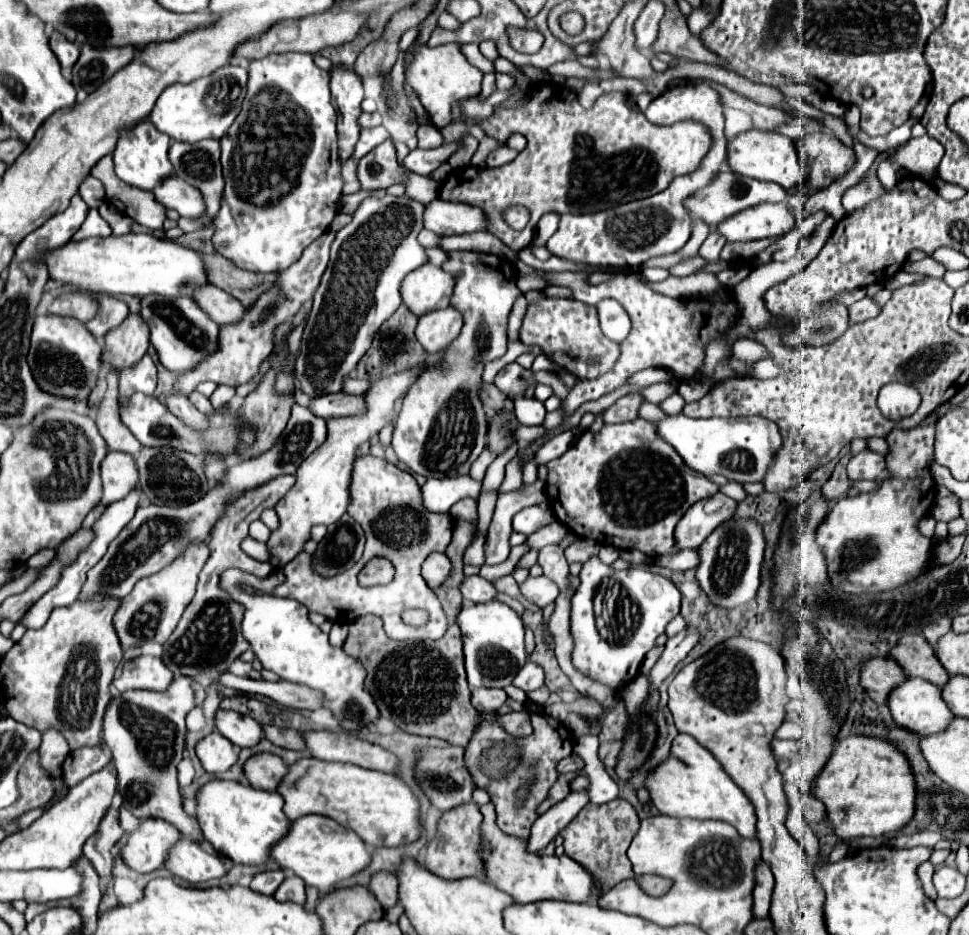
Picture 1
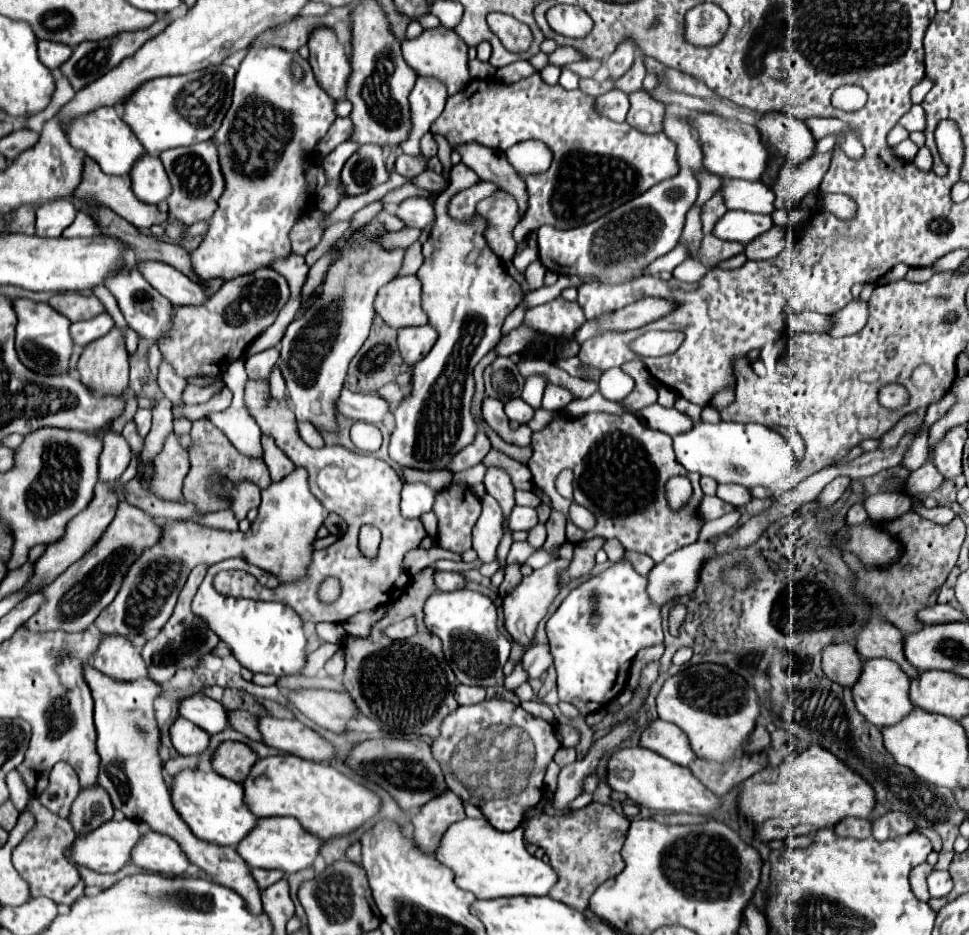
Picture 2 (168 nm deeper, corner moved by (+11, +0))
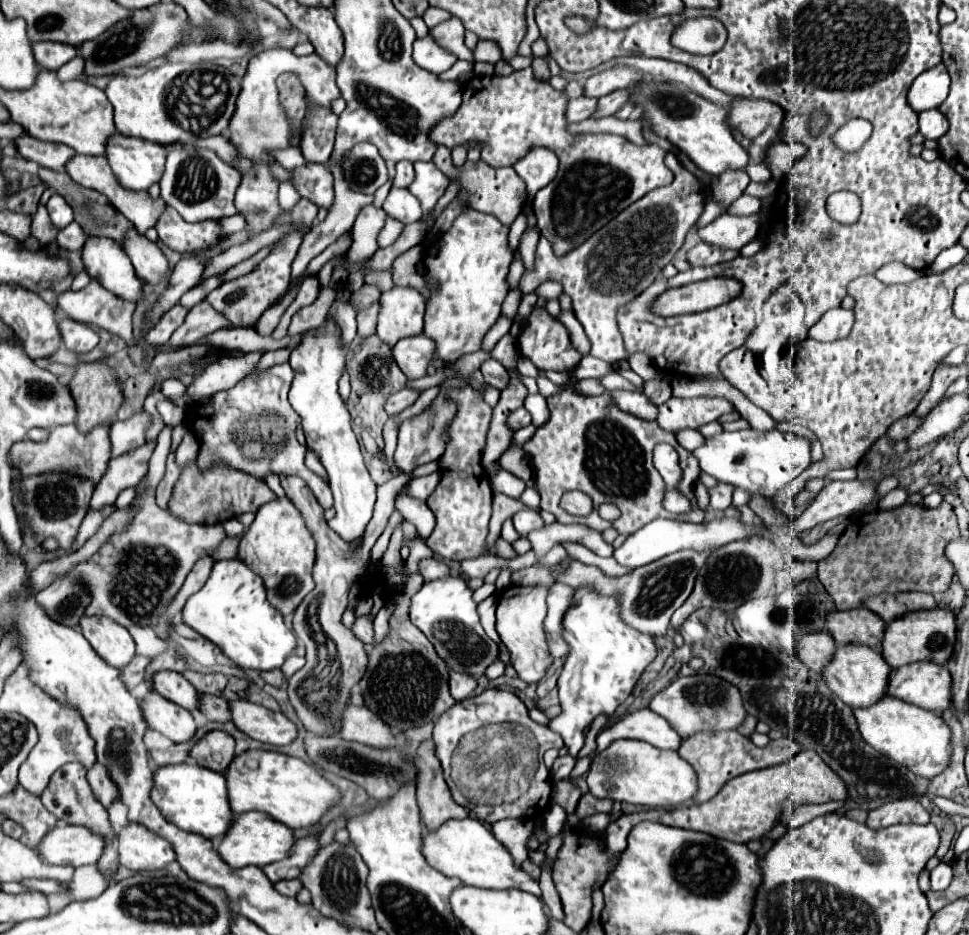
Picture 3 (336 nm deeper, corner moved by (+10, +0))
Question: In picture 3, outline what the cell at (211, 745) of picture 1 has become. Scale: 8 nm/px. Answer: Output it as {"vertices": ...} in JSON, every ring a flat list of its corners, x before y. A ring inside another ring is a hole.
{"vertices":[[149,692,143,698,143,716,149,728,165,734,175,744,189,742,197,732,193,716,185,708,159,696,157,692]]}

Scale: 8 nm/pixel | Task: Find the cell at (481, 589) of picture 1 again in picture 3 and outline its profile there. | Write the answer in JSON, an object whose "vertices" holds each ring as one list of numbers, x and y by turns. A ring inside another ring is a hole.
{"vertices":[[431,558,431,560,423,560,419,564,419,572,423,574,425,580,437,580,437,578,447,578,449,576,449,566,443,560]]}

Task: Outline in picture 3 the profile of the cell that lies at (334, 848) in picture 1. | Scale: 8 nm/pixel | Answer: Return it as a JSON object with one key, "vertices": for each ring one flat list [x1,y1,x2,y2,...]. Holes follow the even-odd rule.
{"vertices":[[245,812,245,814,237,814,237,822,229,830,229,834,225,838,221,838,217,852,233,868,243,868,249,864,263,868,271,862,289,858,289,852,293,850,293,846,295,846,295,836,289,826,277,822,275,818,271,818,265,812]]}

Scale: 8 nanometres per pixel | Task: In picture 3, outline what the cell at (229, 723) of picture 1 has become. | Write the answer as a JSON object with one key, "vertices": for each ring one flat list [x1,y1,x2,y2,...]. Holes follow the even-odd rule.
{"vertices":[[157,672,153,678,155,690,163,696,169,698,171,702,183,706,189,712,199,712,201,702,199,702,199,692,191,682,187,682,181,674,177,672]]}

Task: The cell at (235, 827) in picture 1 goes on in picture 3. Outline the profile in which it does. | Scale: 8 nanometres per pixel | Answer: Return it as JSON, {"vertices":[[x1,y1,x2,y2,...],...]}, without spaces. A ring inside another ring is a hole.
{"vertices":[[175,764,163,766,153,776,153,802,161,808,163,816,181,830,199,834,209,840,221,840,235,822,235,812,229,806,225,776,203,766]]}

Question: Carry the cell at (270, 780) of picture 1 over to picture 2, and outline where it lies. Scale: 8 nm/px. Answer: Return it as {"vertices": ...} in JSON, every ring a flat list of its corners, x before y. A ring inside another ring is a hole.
{"vertices":[[222,742,216,752,212,754,212,768,230,780,242,782,252,764,258,760,258,756,254,756,254,752,250,752,250,748,242,742]]}

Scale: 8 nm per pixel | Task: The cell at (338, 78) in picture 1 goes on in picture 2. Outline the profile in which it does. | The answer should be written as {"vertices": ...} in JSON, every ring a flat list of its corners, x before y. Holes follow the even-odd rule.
{"vertices":[[316,26,310,32,310,66,314,70,320,86,336,100,346,94,346,80,350,76,350,62,342,44,336,38,336,32,326,26]]}

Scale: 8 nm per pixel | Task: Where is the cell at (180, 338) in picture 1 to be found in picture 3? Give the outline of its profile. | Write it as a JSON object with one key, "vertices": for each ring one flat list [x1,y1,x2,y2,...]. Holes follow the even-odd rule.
{"vertices":[[87,238,81,258,91,278,127,302,137,304,145,296,145,284,137,278,125,250,111,238]]}

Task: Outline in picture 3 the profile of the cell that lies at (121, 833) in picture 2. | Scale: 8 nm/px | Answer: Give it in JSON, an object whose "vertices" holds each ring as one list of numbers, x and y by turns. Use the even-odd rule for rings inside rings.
{"vertices":[[55,826,39,844,39,856,49,864,61,866,95,866,105,850,105,838,93,834,93,830,85,826]]}

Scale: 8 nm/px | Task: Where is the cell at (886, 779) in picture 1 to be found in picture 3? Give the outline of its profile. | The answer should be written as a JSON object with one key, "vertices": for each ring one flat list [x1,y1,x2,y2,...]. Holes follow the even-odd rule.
{"vertices":[[801,750,789,762,747,772,743,776,729,780,723,786,723,790,705,804,695,804,675,810,643,810,637,814,623,814,619,820,607,826,603,838,609,852,619,854,625,850,625,840,627,834,631,832,631,826,643,820,651,820,651,822,707,832,723,840,747,844,751,840,761,840,775,824,783,820,781,814,785,812,785,802,791,802,793,806,803,806,803,804,825,804,833,800,845,802,847,798,849,798,847,786,841,782,841,778,837,778,837,774,833,774,833,770,829,770,829,766,825,766,825,762,821,762,821,756,815,750]]}

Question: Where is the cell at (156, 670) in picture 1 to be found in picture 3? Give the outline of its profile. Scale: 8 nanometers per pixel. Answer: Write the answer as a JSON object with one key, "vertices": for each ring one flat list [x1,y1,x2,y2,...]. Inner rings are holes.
{"vertices":[[81,618,81,632,93,650,113,668,125,668,135,658,131,634,109,618]]}

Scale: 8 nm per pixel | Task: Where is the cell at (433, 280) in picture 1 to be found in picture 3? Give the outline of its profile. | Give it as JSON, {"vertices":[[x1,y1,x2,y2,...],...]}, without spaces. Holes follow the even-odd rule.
{"vertices":[[393,286,381,294,377,336,389,346,423,332,425,298,411,286]]}

